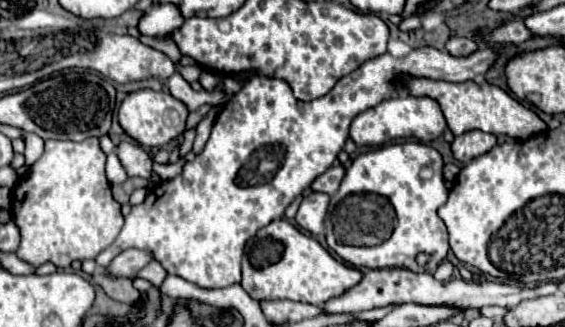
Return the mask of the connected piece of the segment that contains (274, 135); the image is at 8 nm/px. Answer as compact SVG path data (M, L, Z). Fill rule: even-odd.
M434 47L414 49L410 55L396 59L390 53L366 61L358 71L342 77L330 93L312 101L298 101L284 79L254 75L218 113L210 137L200 155L192 163L184 163L184 169L174 179L156 185L140 205L132 205L130 213L124 217L124 227L116 241L106 247L96 263L106 267L118 253L126 249L148 251L170 275L178 275L198 287L222 289L240 283L240 261L244 255L246 241L256 235L256 231L274 219L284 217L286 207L302 195L318 175L322 175L338 157L348 139L350 121L370 109L380 101L396 95L400 85L392 83L400 73L410 73L414 77L440 79L450 83L464 83L476 75L484 75L496 61L496 49L486 47L470 53L468 57L452 57L448 51L438 51Z

